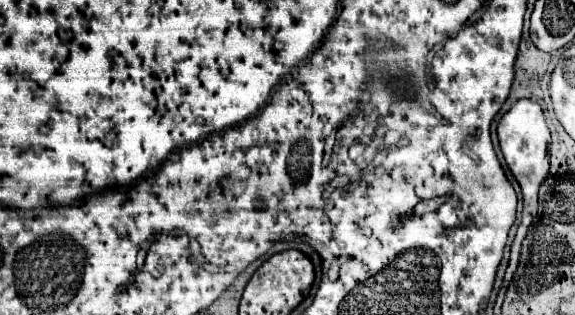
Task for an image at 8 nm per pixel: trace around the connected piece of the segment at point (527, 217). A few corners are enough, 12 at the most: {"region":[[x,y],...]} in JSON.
{"region":[[516,101],[498,123],[504,159],[522,187],[522,223],[508,267],[538,209],[550,131],[540,105]]}

